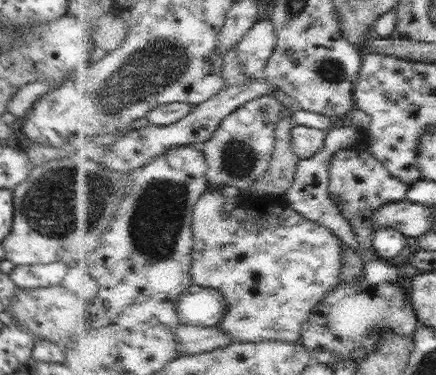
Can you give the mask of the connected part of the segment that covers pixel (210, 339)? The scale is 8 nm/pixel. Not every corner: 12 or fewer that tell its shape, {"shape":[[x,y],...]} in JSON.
{"shape":[[182,322],[182,354],[209,353],[234,343],[220,325]]}

